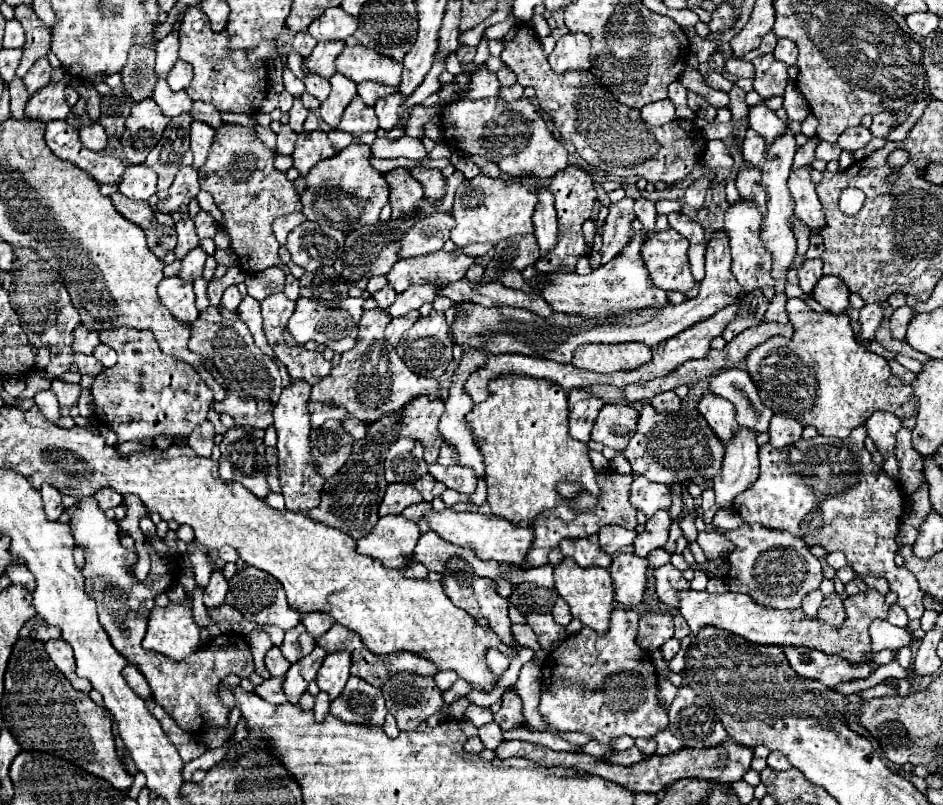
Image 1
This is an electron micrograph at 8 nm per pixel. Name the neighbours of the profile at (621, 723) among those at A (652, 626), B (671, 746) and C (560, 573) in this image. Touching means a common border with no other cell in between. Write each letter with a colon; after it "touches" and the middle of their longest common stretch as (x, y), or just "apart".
A: touches (636, 636)
B: touches (659, 731)
C: touches (607, 628)

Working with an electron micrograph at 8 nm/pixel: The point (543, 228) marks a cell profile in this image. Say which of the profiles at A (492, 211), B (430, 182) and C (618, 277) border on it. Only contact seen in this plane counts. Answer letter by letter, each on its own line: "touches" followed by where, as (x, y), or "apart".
A: touches (533, 212)
B: apart
C: apart

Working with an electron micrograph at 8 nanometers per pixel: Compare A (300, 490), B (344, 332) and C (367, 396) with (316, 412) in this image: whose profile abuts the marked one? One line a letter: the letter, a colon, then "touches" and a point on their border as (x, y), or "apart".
A: touches (308, 414)
B: apart
C: touches (331, 405)

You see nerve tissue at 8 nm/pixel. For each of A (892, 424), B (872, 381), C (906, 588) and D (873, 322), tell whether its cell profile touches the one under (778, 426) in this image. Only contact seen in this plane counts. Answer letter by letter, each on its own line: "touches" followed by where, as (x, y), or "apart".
A: apart
B: touches (790, 416)
C: touches (784, 445)
D: apart

